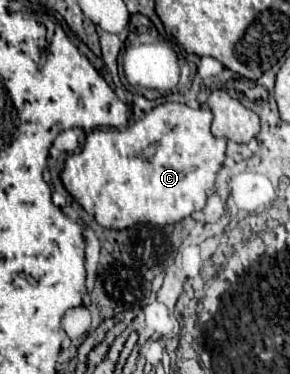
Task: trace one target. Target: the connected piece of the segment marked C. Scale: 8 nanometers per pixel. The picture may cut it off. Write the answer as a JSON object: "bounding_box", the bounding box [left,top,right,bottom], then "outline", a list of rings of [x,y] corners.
{"bounding_box":[59,103,227,229],"outline":[[[163,103],[127,129],[95,129],[85,137],[85,147],[67,157],[59,175],[61,183],[71,197],[105,229],[129,229],[135,223],[179,223],[193,211],[201,211],[205,207],[207,195],[213,191],[215,173],[221,169],[225,159],[227,141],[211,135],[211,119],[213,115],[209,107],[191,109],[183,103]]]}

